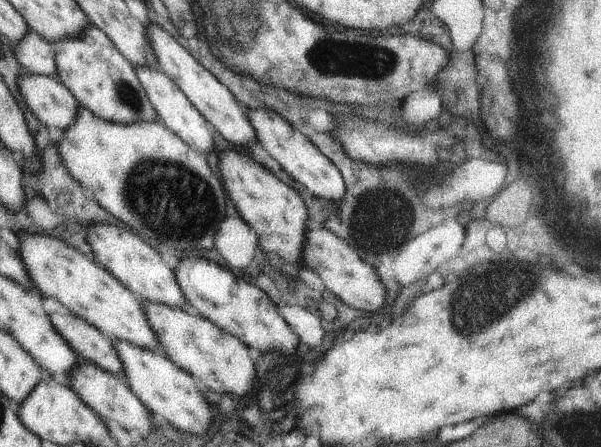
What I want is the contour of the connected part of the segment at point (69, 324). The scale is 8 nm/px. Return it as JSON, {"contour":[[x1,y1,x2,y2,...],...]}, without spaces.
{"contour":[[47,314,53,328,63,336,80,358,95,363,106,371,123,373,123,362,117,356,117,342,97,330,95,326,87,324,79,315,75,314]]}

